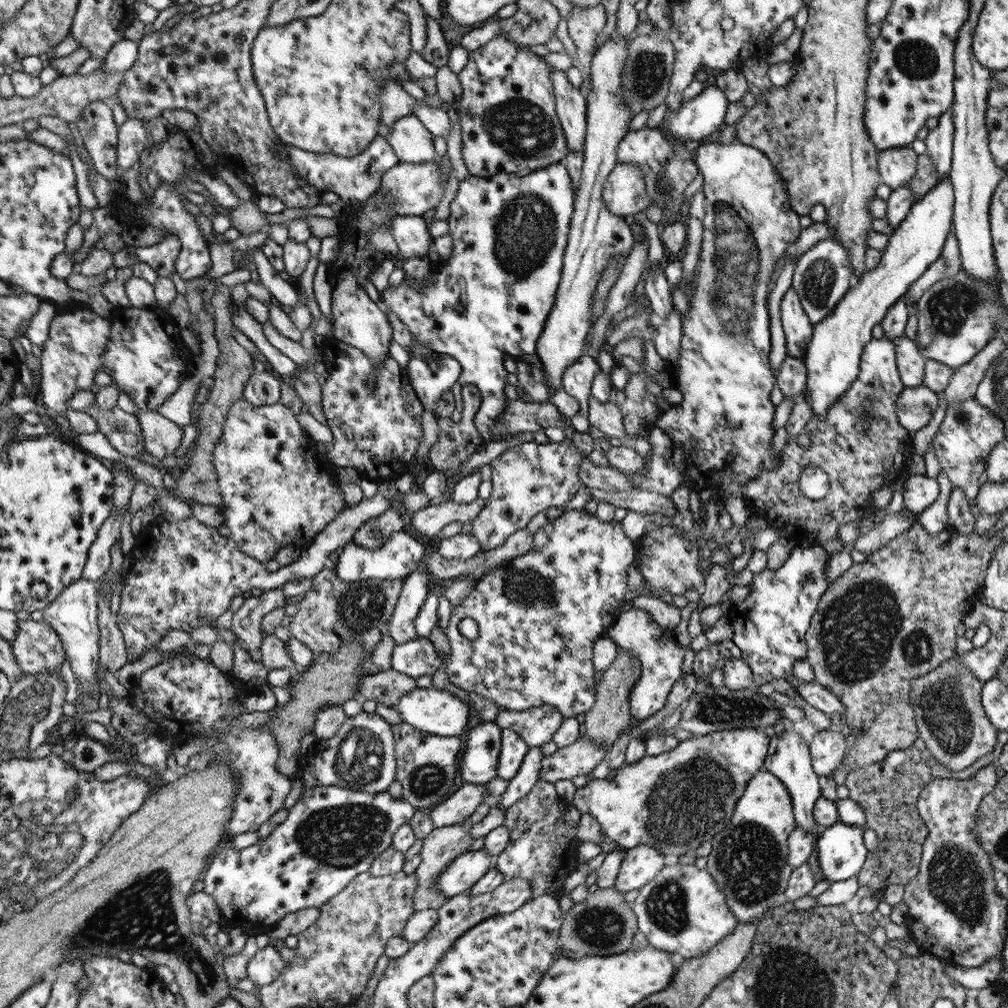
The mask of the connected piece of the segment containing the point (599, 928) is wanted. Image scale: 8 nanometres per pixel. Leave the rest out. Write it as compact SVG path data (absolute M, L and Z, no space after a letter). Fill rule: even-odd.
M614 887L606 890L598 889L592 894L587 893L582 902L576 903L564 914L559 932L560 950L572 951L578 957L618 955L631 949L637 931L637 917L634 915L632 905L626 902L625 894L616 891Z

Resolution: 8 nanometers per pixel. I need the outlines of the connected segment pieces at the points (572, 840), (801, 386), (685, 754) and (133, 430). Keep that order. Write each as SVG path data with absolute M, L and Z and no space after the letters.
M537 780L532 790L518 800L516 804L509 806L505 811L504 826L510 830L510 840L506 848L494 859L494 866L505 877L505 881L514 877L522 877L529 881L533 898L544 894L560 894L564 880L571 871L577 867L577 846L582 843L577 837L578 830L574 830L564 820L566 802L554 790L554 783L548 780Z
M787 356L781 364L775 386L784 393L784 400L792 397L796 401L806 388L806 380L808 380L808 369L803 359Z
M736 728L711 732L678 742L676 748L658 756L644 755L638 762L620 767L612 780L592 779L576 789L570 803L582 814L590 814L599 822L603 834L631 849L647 844L664 856L674 854L681 859L686 852L695 851L702 841L711 841L718 832L728 826L735 804L748 786L748 781L763 770L769 749L769 737L758 728Z
M92 404L85 414L91 416L97 430L108 438L110 445L121 455L137 459L140 453L146 452L136 416L118 407L105 410L98 404Z

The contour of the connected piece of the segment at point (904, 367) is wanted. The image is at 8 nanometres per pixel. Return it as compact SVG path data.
M902 339L896 345L897 369L905 387L923 384L926 358L918 350L918 342Z

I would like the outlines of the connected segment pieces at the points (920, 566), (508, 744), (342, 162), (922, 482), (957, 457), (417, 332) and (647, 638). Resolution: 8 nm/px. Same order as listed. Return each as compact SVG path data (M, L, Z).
M915 522L912 527L908 528L907 532L896 536L896 539L890 540L884 548L871 553L864 562L858 562L854 567L846 570L842 576L830 583L826 592L820 597L814 615L812 615L810 626L806 631L807 660L812 666L815 682L832 691L846 707L846 712L844 713L850 729L858 734L868 730L878 714L888 707L888 703L896 701L900 697L906 697L909 694L910 690L912 690L912 682L915 679L928 675L938 665L956 654L957 635L955 628L963 622L966 612L977 601L977 591L984 584L988 565L992 561L992 553L1003 540L1004 537L1001 533L977 536L972 532L970 535L961 535L949 526L939 534L929 534L924 531L920 523Z
M502 729L501 751L497 770L498 778L502 778L502 780L514 778L528 750L528 744L522 740L522 736L518 732Z
M380 136L372 140L366 150L353 157L308 152L306 149L296 148L296 146L286 143L284 146L278 146L276 151L288 155L292 171L298 173L304 181L308 181L310 185L318 187L319 190L339 195L340 205L343 203L357 204L366 202L381 188L386 171L400 162L386 138Z
M926 475L906 476L903 488L905 508L918 515L928 509L940 494L938 481Z
M975 398L955 403L946 409L946 415L940 424L938 433L934 436L933 447L938 462L945 476L966 492L967 498L976 498L980 480L984 478L987 459L996 444L1006 440L1004 424L996 415L992 415L986 408L980 407Z
M560 162L556 164L550 164L546 168L540 168L536 172L530 172L526 176L518 176L512 174L506 174L500 172L496 176L490 176L489 178L480 178L474 176L468 176L465 180L462 180L458 186L458 194L456 198L452 200L450 204L450 215L447 219L449 224L449 235L453 240L452 255L448 258L444 258L444 263L438 266L432 266L432 273L430 273L430 281L426 281L424 285L420 285L418 281L403 280L400 285L390 287L386 291L382 291L380 304L383 307L387 307L387 310L394 312L402 324L408 326L408 330L413 338L416 338L424 348L432 350L432 352L450 355L456 359L462 367L459 379L456 384L452 386L450 391L455 398L455 410L450 416L451 420L459 423L463 411L463 400L461 397L462 387L466 384L474 384L482 395L482 403L480 409L474 416L474 426L478 429L480 437L485 441L485 445L492 442L502 442L510 440L513 434L508 436L497 436L493 432L493 427L499 422L501 416L503 416L505 407L507 406L507 397L504 392L506 384L508 383L508 371L504 368L504 359L508 357L517 358L523 355L531 355L536 353L536 340L540 338L544 326L546 326L546 320L548 320L548 314L556 302L556 292L558 290L561 272L563 269L563 256L567 247L568 233L570 232L571 218L573 215L573 208L575 203L575 191L572 188L572 181L570 181L570 173L568 169Z
M632 606L629 610L622 610L619 613L618 619L607 630L607 636L620 648L636 655L641 662L641 676L632 687L629 698L630 712L635 722L640 722L662 710L670 690L684 677L682 674L684 649L676 644L672 631L664 631L646 609Z

